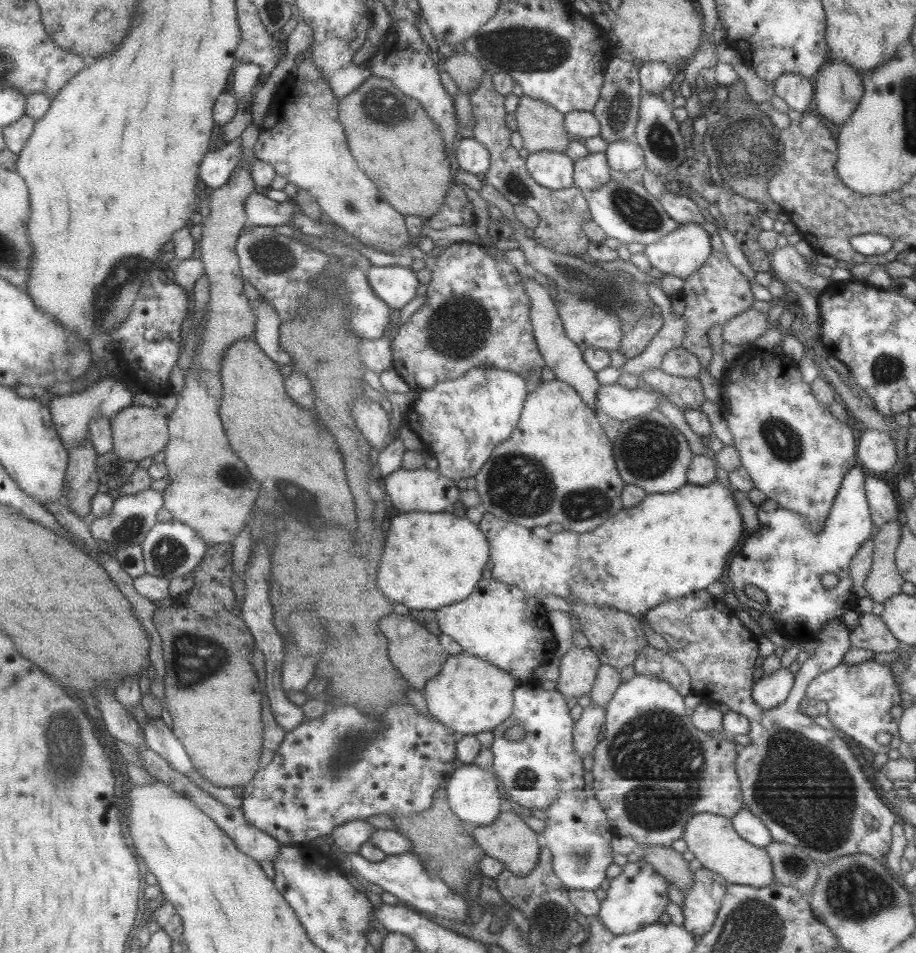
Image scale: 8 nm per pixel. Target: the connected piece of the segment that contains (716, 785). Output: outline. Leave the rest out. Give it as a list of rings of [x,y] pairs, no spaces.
[[[636,674],[628,681],[622,681],[616,689],[612,700],[605,706],[606,720],[604,726],[604,739],[601,740],[593,752],[593,774],[592,788],[594,796],[599,800],[602,810],[606,813],[607,819],[618,832],[620,836],[633,838],[642,845],[658,845],[670,847],[678,839],[683,838],[685,824],[698,813],[712,813],[728,818],[734,818],[738,811],[744,807],[743,796],[740,786],[740,779],[736,772],[737,754],[736,745],[730,741],[730,738],[716,739],[710,737],[706,732],[696,729],[692,725],[691,716],[686,716],[686,707],[684,697],[678,694],[677,690],[672,688],[665,680],[656,676],[644,676]]]

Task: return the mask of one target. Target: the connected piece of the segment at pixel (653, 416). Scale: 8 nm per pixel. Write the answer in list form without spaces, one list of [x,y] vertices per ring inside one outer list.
[[[654,409],[647,415],[625,420],[612,441],[617,469],[626,484],[635,484],[646,493],[669,493],[687,483],[687,472],[695,454],[662,411]]]

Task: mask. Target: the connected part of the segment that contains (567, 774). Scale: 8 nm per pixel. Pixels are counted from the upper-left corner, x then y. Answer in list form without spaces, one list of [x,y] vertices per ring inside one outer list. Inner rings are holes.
[[[518,684],[513,692],[513,712],[508,719],[493,730],[494,740],[492,771],[510,794],[516,807],[528,811],[538,808],[546,811],[558,800],[559,794],[571,790],[582,790],[586,779],[582,764],[583,758],[575,753],[573,729],[576,723],[570,716],[571,709],[561,692],[545,690]],[[510,726],[522,726],[526,730],[522,740],[504,738],[504,731]]]

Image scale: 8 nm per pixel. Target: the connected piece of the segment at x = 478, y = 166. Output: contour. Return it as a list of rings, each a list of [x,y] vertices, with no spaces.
[[[462,138],[457,145],[456,158],[460,169],[480,178],[486,176],[491,164],[488,149],[474,138]]]

